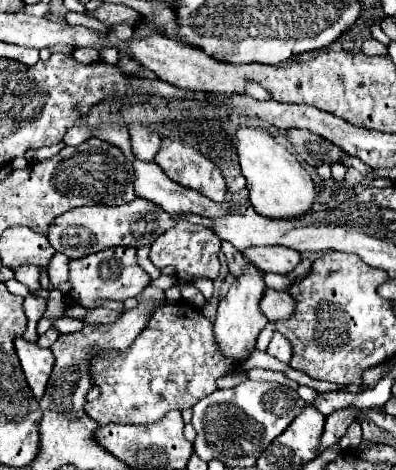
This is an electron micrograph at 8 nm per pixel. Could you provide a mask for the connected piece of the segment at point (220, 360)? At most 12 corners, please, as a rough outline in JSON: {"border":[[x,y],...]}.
{"border":[[163,304],[129,350],[97,352],[99,424],[193,408],[235,368],[213,320]]}

